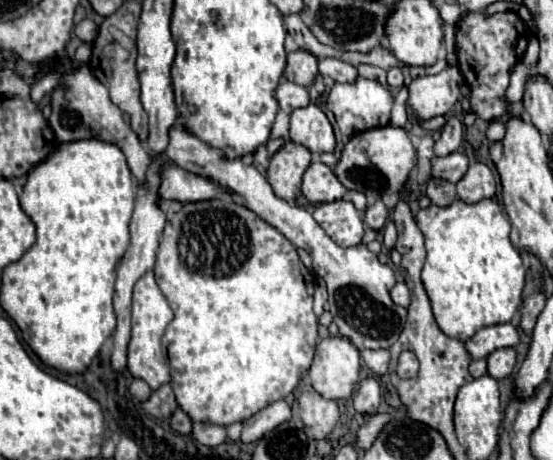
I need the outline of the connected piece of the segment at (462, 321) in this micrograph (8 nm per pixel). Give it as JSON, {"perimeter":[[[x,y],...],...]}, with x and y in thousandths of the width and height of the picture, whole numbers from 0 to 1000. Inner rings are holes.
{"perimeter":[[[826,433],[812,450],[776,446],[772,454],[761,454],[750,467],[750,480],[769,515],[769,541],[772,541],[772,567],[769,567],[761,607],[779,650],[783,685],[787,685],[794,715],[808,733],[844,741],[873,711],[899,707],[899,702],[920,702],[946,654],[949,580],[946,580],[942,550],[928,541],[920,524],[924,485],[917,467],[910,467],[902,441],[895,441],[892,433],[873,433],[859,446],[848,446]]]}

